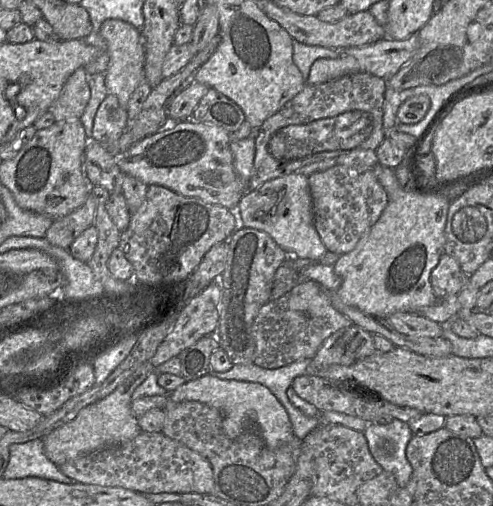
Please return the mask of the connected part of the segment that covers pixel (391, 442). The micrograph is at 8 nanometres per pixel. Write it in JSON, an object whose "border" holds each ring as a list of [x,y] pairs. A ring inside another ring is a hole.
{"border":[[[393,419],[386,425],[369,424],[363,434],[375,461],[393,474],[399,487],[405,487],[413,472],[406,458],[406,447],[414,435],[408,423]]]}

